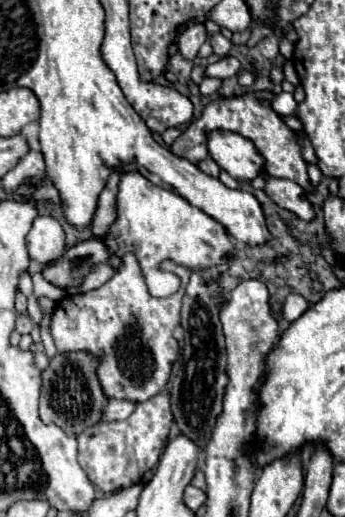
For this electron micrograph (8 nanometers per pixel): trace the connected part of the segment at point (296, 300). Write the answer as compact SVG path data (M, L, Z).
M289 294L283 304L283 314L289 322L295 322L307 308L309 308L309 302L301 294Z

